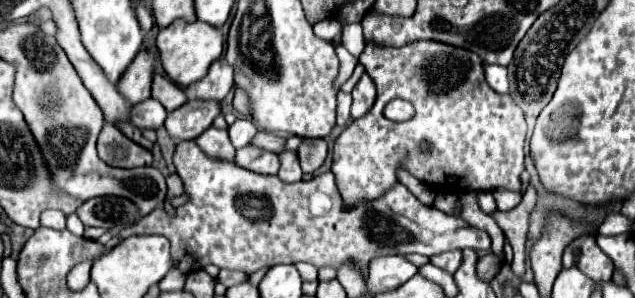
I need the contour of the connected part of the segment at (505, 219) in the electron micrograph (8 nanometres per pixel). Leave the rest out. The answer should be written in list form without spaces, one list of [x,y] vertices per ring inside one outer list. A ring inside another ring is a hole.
[[[528,187],[524,191],[524,197],[522,197],[522,203],[512,211],[494,211],[492,217],[496,219],[496,223],[500,225],[500,229],[504,231],[508,243],[512,245],[512,251],[514,251],[514,259],[512,259],[512,271],[518,275],[518,277],[524,277],[524,271],[526,271],[526,253],[524,253],[524,243],[526,243],[526,233],[528,233],[528,215],[532,211],[536,203],[536,191],[534,187]]]

